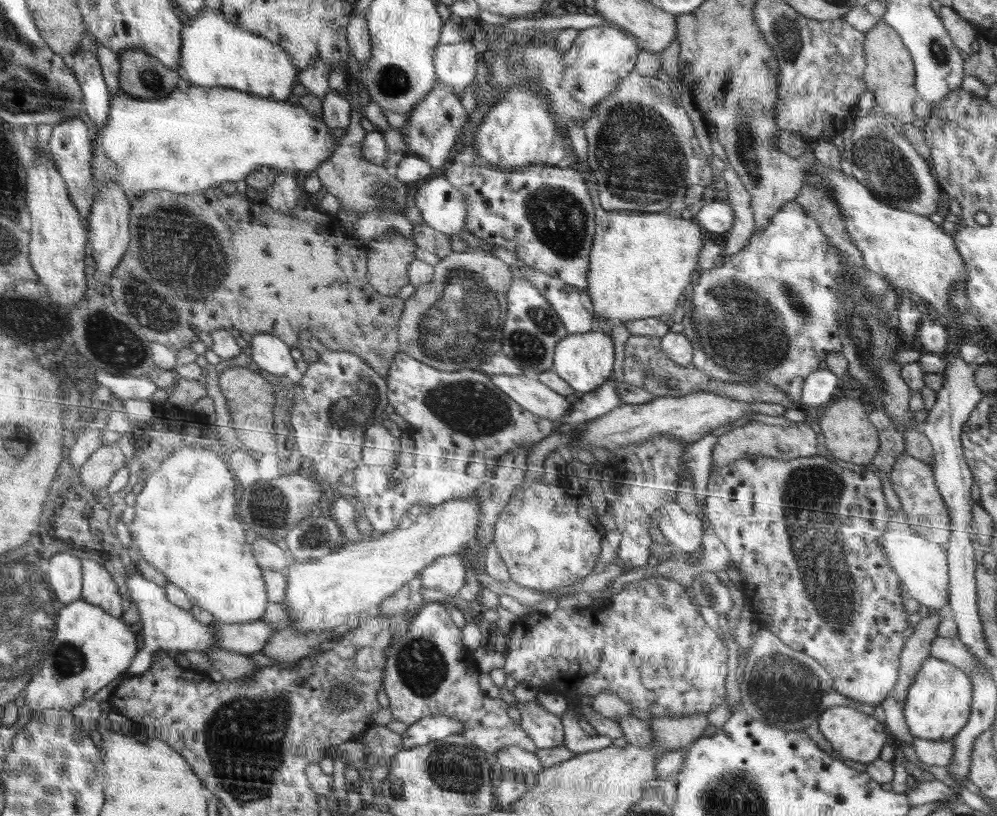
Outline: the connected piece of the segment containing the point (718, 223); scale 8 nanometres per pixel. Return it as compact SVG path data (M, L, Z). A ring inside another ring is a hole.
M718 198L702 202L696 217L692 218L709 235L717 235L731 229L734 222L734 211L727 200Z

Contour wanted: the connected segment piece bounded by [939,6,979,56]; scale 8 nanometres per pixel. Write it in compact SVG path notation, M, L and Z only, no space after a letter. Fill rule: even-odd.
M942 6L939 16L954 45L967 55L973 55L976 48L972 43L979 37L976 29L951 7Z

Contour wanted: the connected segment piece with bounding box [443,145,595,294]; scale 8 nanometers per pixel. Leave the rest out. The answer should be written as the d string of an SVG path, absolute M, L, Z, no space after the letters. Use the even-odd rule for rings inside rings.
M474 145L468 146L467 149L459 149L458 155L454 160L443 170L446 180L457 188L464 196L467 204L467 215L465 220L465 230L468 234L480 237L480 240L486 240L490 246L506 248L516 254L516 258L522 261L525 266L532 267L540 272L549 274L553 277L561 278L565 283L572 284L572 286L581 288L587 294L587 274L589 271L589 255L591 252L591 246L593 245L595 235L595 214L590 194L586 187L585 178L580 171L577 171L575 167L560 168L558 165L549 165L544 163L543 165L528 165L516 170L500 171L490 163L487 163L475 149Z

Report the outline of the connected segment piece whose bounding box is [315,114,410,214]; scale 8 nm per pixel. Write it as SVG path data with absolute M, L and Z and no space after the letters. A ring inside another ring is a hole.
M356 114L346 133L337 140L336 148L332 154L315 168L320 177L324 192L328 192L341 200L341 208L345 211L365 213L373 210L389 210L405 214L408 198L407 183L398 180L394 173L390 173L382 165L372 164L368 161L361 149L366 131L360 126L360 114Z

